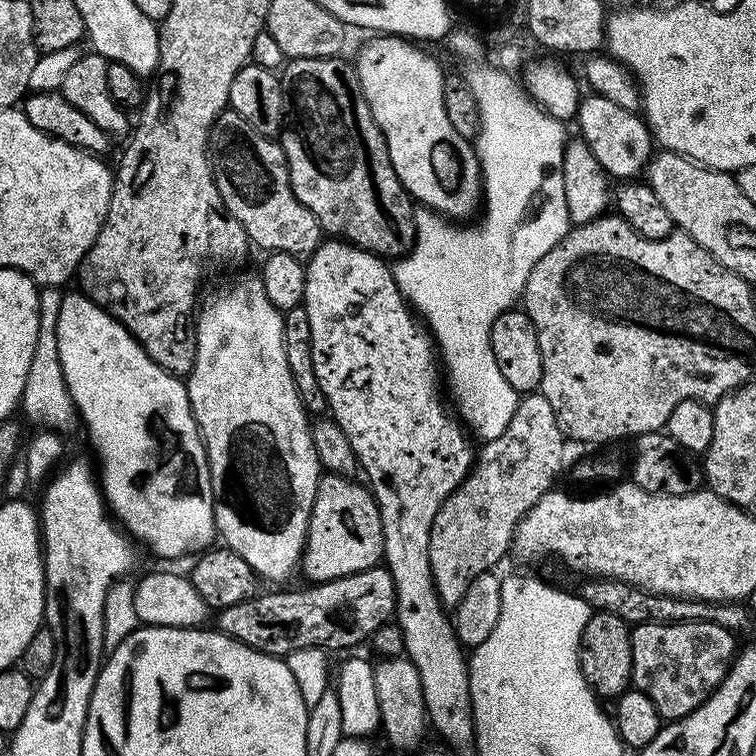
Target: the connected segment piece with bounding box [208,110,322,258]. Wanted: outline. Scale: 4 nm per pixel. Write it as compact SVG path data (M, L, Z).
M225 110L215 120L208 133L208 151L212 161L212 170L222 202L228 207L228 213L246 230L249 241L260 248L268 248L269 253L289 252L291 256L307 258L322 243L322 229L319 222L298 202L288 177L288 163L284 150L275 139L258 134L250 122L246 122L238 113Z

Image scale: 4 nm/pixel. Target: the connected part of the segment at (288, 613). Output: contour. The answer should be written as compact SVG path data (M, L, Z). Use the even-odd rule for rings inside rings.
M384 566L362 570L358 574L346 574L342 578L334 578L325 584L312 582L307 586L309 588L304 588L301 592L261 591L251 596L246 602L238 602L235 606L221 608L215 613L215 627L230 638L262 654L287 658L291 652L297 652L303 648L352 648L363 640L365 643L379 627L389 623L396 615L394 578Z

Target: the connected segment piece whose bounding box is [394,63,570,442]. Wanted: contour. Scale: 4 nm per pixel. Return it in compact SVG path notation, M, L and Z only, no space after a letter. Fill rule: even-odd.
M472 64L466 71L480 115L480 130L474 137L474 147L480 160L484 221L463 228L463 223L453 222L436 211L417 211L416 240L408 254L399 257L394 264L400 293L422 317L442 357L446 384L452 387L451 403L454 408L456 403L455 411L463 427L480 442L498 438L498 434L510 426L518 399L514 386L502 378L502 370L498 370L498 362L494 362L490 330L499 316L523 297L526 278L530 278L530 270L534 270L538 258L542 258L542 254L550 254L550 250L562 242L570 227L566 186L562 182L565 121L549 116L517 81L516 85L511 80L513 77L507 71L489 64Z

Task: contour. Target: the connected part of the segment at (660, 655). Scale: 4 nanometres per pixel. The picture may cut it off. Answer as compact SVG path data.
M686 622L685 624L638 624L632 628L632 683L631 687L635 691L646 694L650 698L650 702L654 702L654 706L658 710L661 721L671 722L680 720L686 714L690 714L698 706L702 706L702 702L706 702L711 698L713 692L716 691L718 685L726 678L726 674L732 668L732 661L738 655L737 637L733 636L730 630L726 630L722 626L714 626L714 622Z

